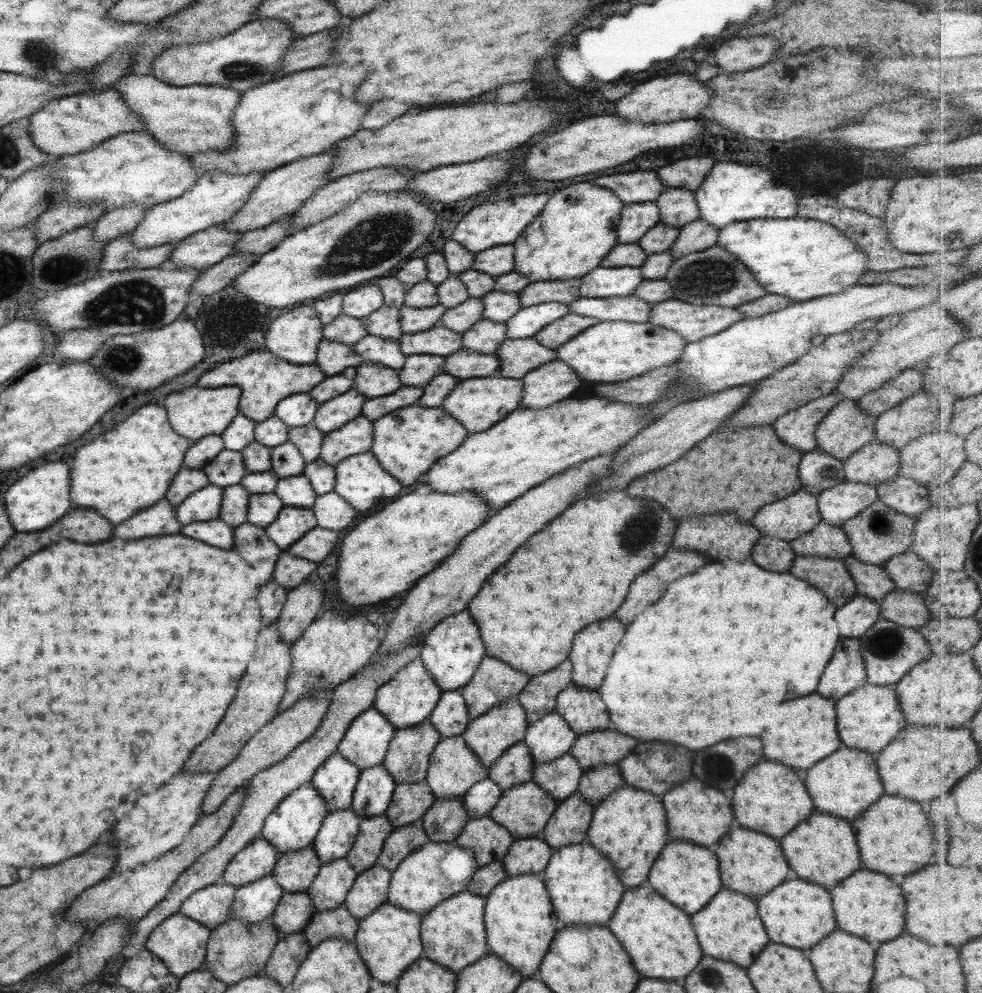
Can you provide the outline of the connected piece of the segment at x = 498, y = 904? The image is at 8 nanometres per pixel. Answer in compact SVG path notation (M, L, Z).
M539 874L506 877L495 885L484 899L483 924L489 953L513 966L521 976L537 972L555 930L563 926L553 913Z

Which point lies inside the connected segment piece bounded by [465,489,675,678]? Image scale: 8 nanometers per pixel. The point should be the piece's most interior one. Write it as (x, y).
(575, 571)

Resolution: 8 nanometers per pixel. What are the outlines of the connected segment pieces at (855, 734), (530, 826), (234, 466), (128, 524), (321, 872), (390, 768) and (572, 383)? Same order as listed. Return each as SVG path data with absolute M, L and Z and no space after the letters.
M865 683L834 702L837 712L835 726L839 732L839 740L851 749L879 752L905 726L905 718L897 706L895 692L891 686Z
M531 780L507 790L502 790L499 800L487 815L493 822L507 829L513 840L527 837L541 838L542 830L547 825L548 819L557 805L558 803L547 791L539 788L539 785Z
M225 449L212 458L212 462L208 462L202 471L211 484L223 489L237 484L247 473L241 452Z
M159 500L151 508L141 510L129 520L117 524L113 528L113 536L135 540L143 536L177 534L181 527L175 518L175 506L169 506L165 500Z
M345 858L321 864L305 891L316 912L330 911L341 905L356 875Z
M428 719L406 729L397 729L381 765L396 785L424 781L431 751L440 739Z
M556 358L524 374L521 380L523 397L520 407L531 410L545 408L553 402L572 396L577 386L581 385L581 380L570 366Z

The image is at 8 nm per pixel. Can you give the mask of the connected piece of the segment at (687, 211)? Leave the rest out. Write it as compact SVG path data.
M665 187L654 200L659 208L658 223L679 229L699 219L695 194L685 188Z

